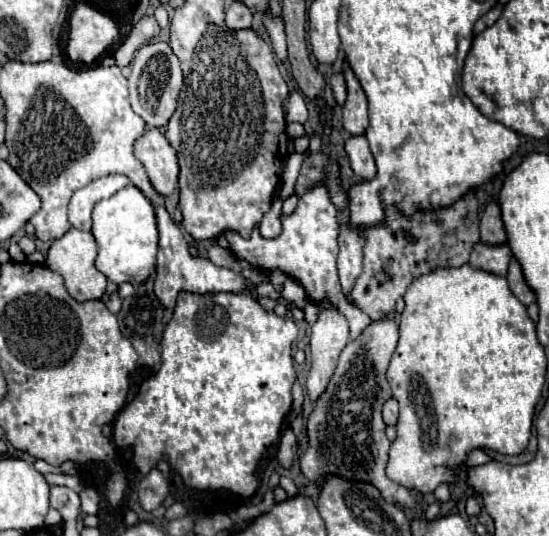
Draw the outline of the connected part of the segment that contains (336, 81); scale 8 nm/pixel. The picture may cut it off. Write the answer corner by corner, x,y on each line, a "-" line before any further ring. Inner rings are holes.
339,73
339,75
333,75
333,77
331,77
331,89
333,89
333,95
335,95
337,105
341,107
341,105
345,103
345,95
347,95
347,91
345,91
345,79
343,79
343,73

